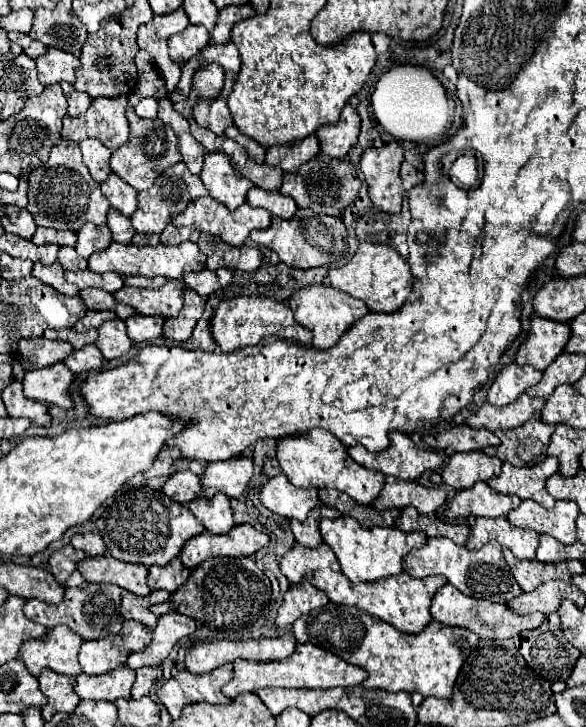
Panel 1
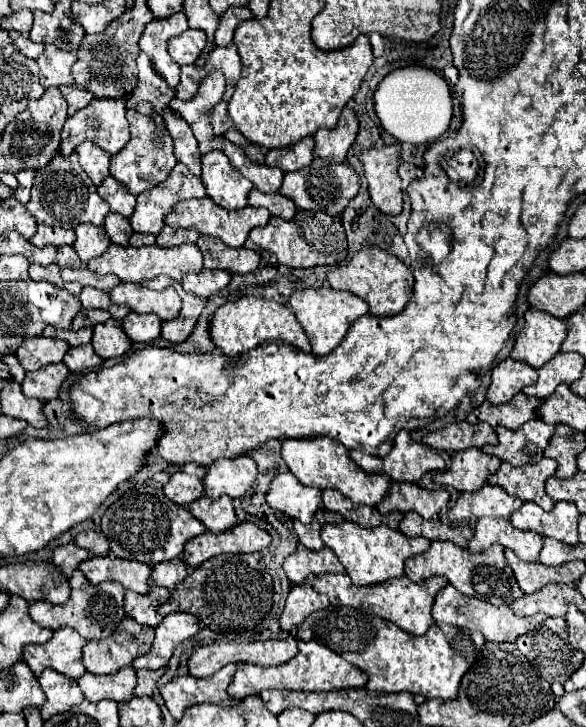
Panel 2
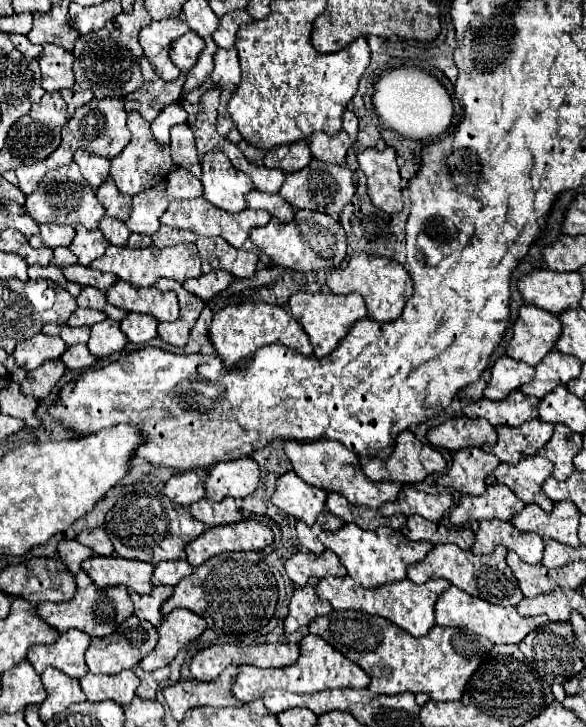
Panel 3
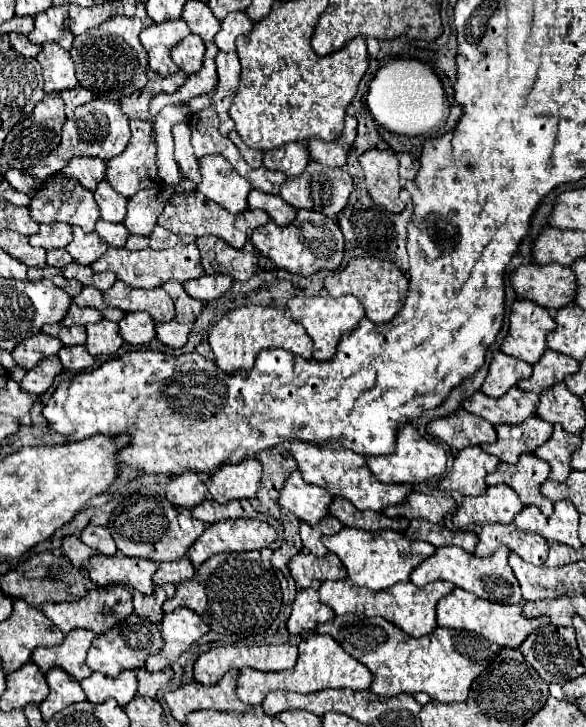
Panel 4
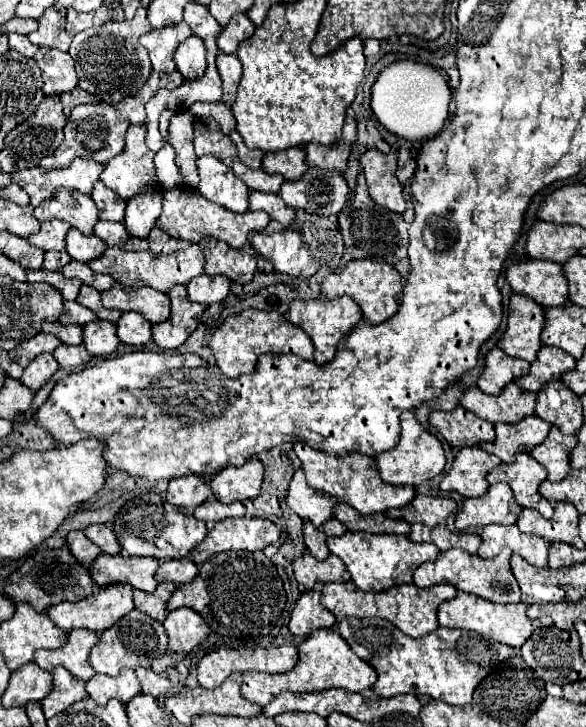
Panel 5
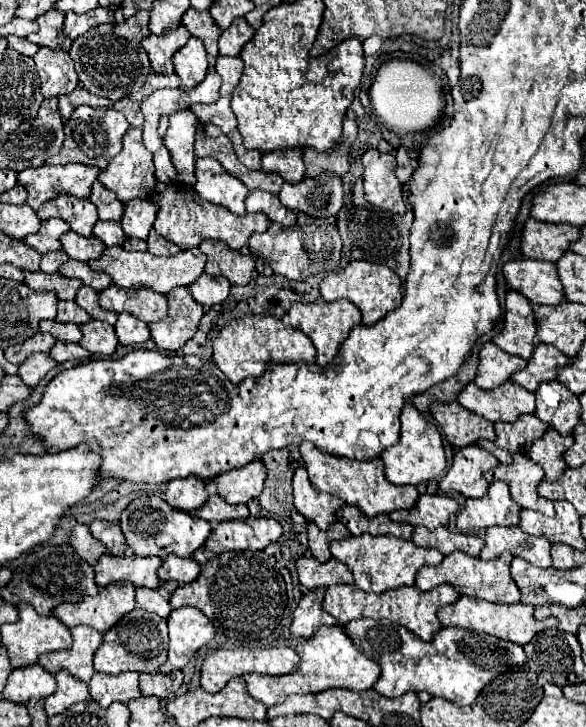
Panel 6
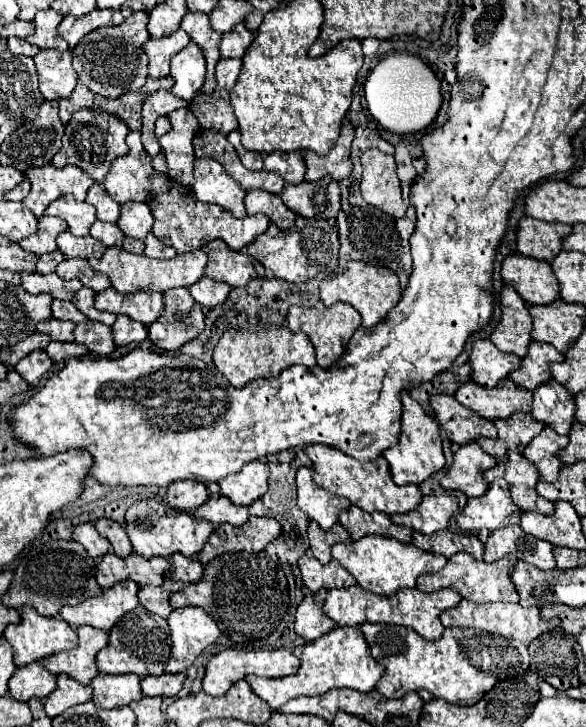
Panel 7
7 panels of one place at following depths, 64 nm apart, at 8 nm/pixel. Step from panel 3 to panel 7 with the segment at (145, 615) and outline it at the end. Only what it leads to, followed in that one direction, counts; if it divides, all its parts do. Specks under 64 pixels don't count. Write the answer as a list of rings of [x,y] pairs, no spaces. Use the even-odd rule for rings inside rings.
[[[142,586],[138,590],[138,598],[140,598],[140,604],[144,608],[148,608],[148,612],[154,612],[162,618],[168,618],[170,612],[172,612],[172,606],[170,606],[170,590],[164,588],[164,586]]]

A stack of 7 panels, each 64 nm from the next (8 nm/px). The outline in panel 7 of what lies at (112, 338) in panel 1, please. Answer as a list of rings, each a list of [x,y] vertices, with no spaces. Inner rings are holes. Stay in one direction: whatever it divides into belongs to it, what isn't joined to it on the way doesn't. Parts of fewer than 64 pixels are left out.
[[[84,320],[80,324],[76,324],[76,342],[86,346],[90,352],[100,354],[100,356],[108,356],[114,352],[114,340],[112,340],[112,328],[104,326],[100,322],[94,320]]]

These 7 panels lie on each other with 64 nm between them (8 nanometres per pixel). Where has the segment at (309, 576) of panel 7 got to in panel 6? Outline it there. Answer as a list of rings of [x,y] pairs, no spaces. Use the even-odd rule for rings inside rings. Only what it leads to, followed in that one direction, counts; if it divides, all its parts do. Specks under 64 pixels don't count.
[[[304,554],[296,560],[296,572],[300,584],[308,590],[330,584],[354,584],[354,578],[346,564],[336,558],[330,558],[328,562],[318,562],[314,556]]]

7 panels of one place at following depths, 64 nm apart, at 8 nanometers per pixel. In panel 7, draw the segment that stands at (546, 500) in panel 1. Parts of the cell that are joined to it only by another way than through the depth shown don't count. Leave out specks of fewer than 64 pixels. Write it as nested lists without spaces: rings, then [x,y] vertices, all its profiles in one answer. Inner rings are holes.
[[[508,452],[508,462],[498,462],[494,468],[484,472],[484,480],[492,482],[492,478],[504,478],[508,482],[512,502],[520,510],[552,516],[554,504],[538,496],[536,492],[536,482],[540,480],[540,472],[522,454]]]

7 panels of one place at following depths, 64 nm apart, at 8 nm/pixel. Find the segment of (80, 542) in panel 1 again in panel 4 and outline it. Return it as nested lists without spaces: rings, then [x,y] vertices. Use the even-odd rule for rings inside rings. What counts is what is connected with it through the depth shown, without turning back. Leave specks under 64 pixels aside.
[[[88,526],[82,530],[80,534],[80,540],[88,546],[92,546],[94,550],[98,550],[100,554],[106,554],[106,556],[112,556],[116,554],[116,544],[108,532],[108,528],[104,526]]]

